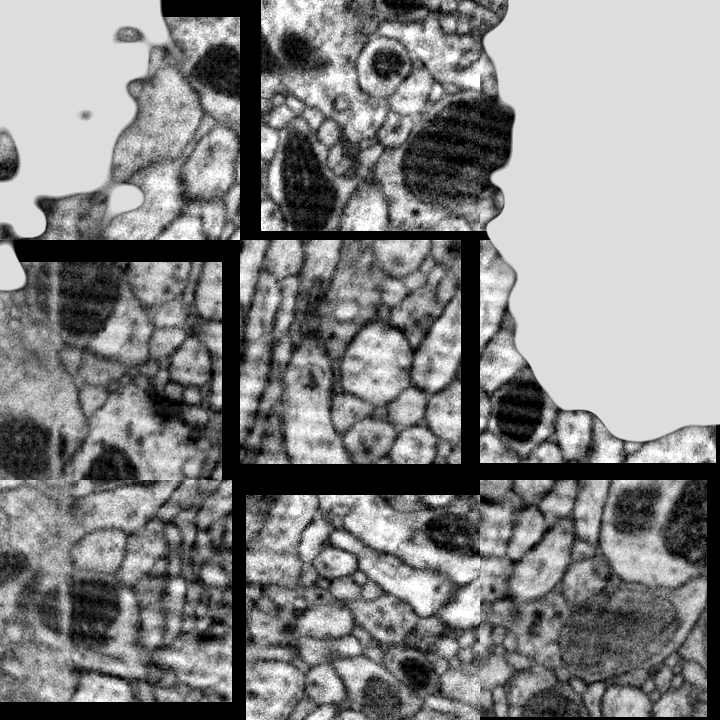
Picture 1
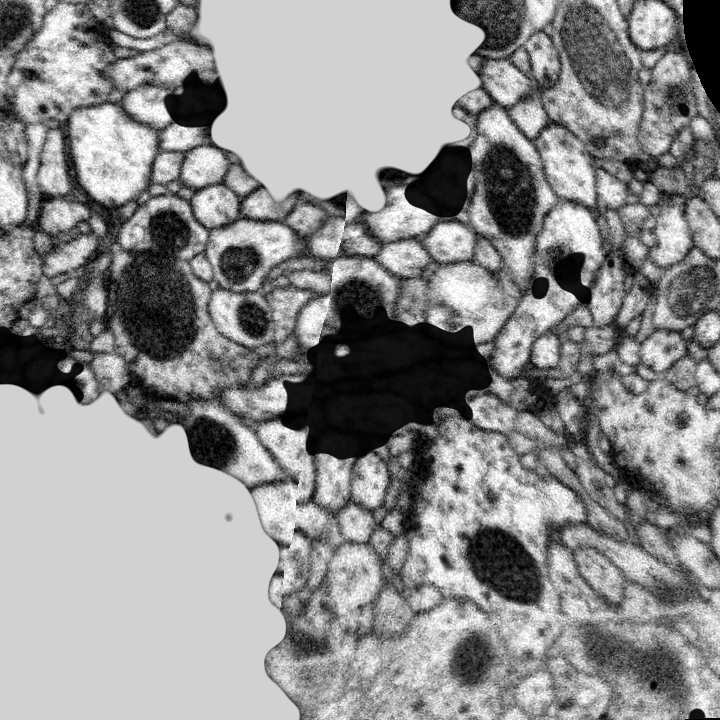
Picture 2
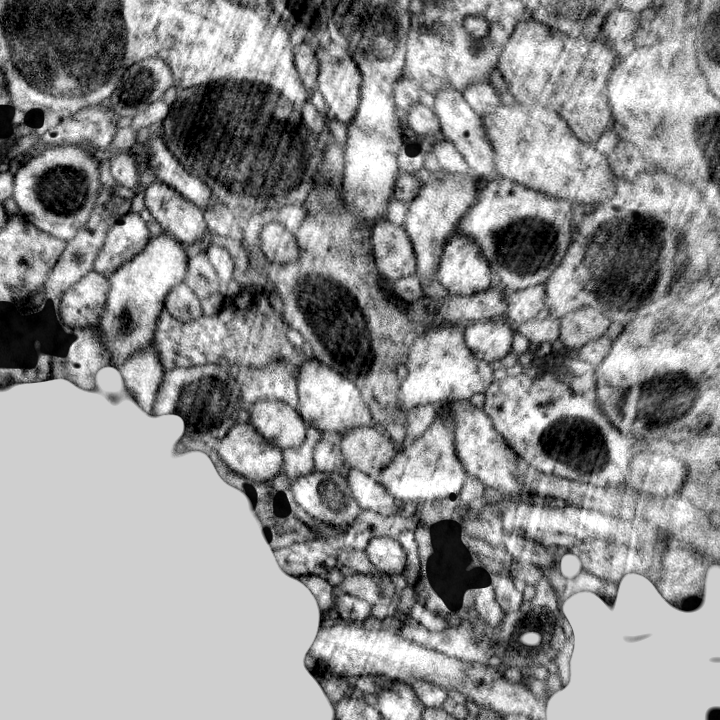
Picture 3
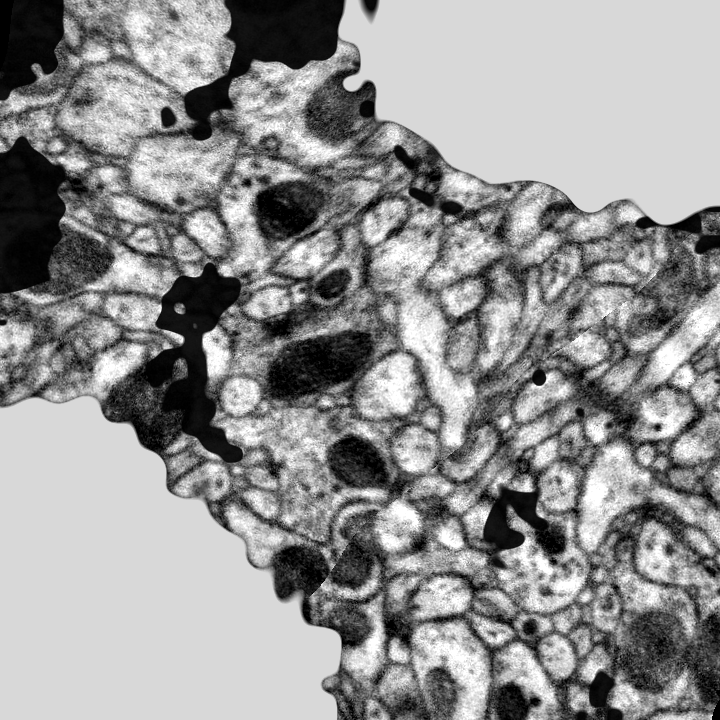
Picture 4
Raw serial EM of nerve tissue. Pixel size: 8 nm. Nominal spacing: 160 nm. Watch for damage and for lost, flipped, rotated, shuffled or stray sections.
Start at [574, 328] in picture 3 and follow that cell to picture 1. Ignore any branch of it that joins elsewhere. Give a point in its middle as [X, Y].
[97, 371]

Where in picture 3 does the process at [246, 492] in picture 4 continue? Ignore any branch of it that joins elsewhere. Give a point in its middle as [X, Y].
[182, 305]

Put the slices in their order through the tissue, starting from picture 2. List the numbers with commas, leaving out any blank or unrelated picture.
2, 1, 3, 4

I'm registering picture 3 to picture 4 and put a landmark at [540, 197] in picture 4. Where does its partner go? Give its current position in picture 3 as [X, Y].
[512, 477]

